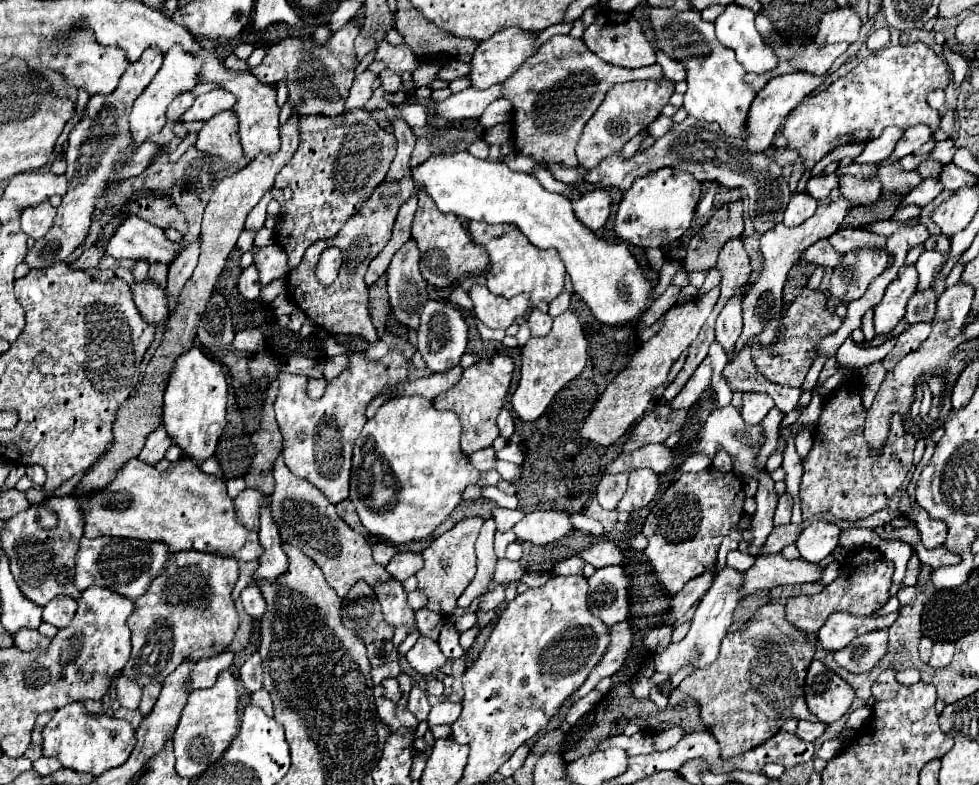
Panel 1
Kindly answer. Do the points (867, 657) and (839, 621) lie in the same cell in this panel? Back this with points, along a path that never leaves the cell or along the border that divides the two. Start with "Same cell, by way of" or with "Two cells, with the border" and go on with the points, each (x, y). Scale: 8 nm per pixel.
Two cells, with the border (833, 653), (836, 650), (842, 650), (854, 638), (862, 634), (867, 634), (874, 630), (887, 629)

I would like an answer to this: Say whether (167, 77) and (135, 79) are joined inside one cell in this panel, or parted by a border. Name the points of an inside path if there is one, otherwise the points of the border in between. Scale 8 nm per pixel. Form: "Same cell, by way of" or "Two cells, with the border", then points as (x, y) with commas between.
Two cells, with the border (131, 149), (134, 137), (129, 117), (132, 113), (134, 102), (144, 93), (144, 90), (147, 90), (148, 84), (152, 82), (160, 71), (164, 55)

